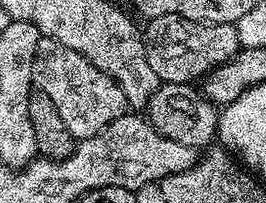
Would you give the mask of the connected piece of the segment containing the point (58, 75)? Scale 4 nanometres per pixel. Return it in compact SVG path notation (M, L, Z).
M44 36L37 46L32 64L32 78L34 87L45 92L54 101L63 124L78 141L97 135L107 124L121 118L129 106L123 90L113 77L95 68L75 49L67 48L66 45Z

